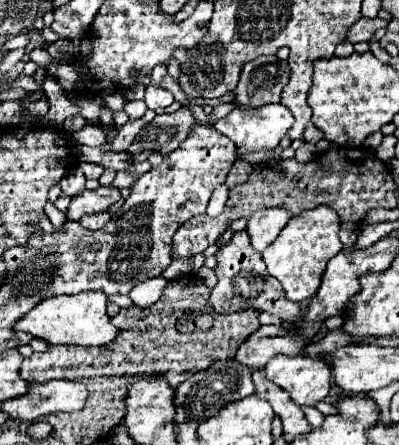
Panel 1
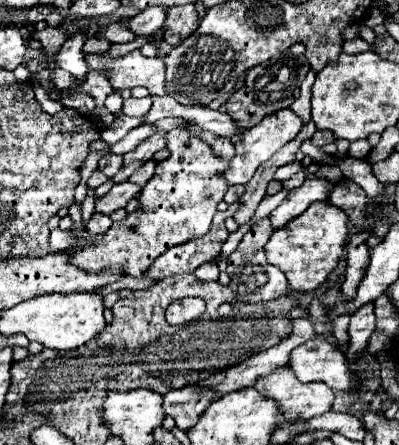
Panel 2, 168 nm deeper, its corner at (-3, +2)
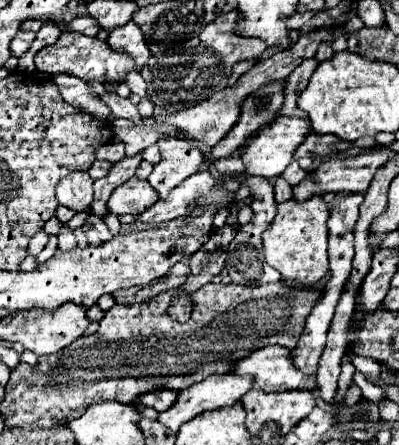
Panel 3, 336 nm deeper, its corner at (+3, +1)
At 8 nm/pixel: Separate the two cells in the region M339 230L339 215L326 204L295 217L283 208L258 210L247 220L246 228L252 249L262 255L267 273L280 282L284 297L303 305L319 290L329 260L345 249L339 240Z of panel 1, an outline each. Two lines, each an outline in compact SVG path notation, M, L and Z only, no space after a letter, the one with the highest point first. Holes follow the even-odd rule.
M321 204L291 217L277 239L263 252L262 260L267 273L280 282L287 300L305 305L315 296L329 260L345 249L339 240L339 230L336 210Z
M267 208L254 212L253 216L247 220L246 232L255 253L263 255L291 217L292 215L283 208Z

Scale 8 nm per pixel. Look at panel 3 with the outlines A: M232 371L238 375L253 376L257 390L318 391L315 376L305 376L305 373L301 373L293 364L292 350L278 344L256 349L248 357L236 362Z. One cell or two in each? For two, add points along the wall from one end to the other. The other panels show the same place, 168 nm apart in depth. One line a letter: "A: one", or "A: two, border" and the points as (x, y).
A: one

